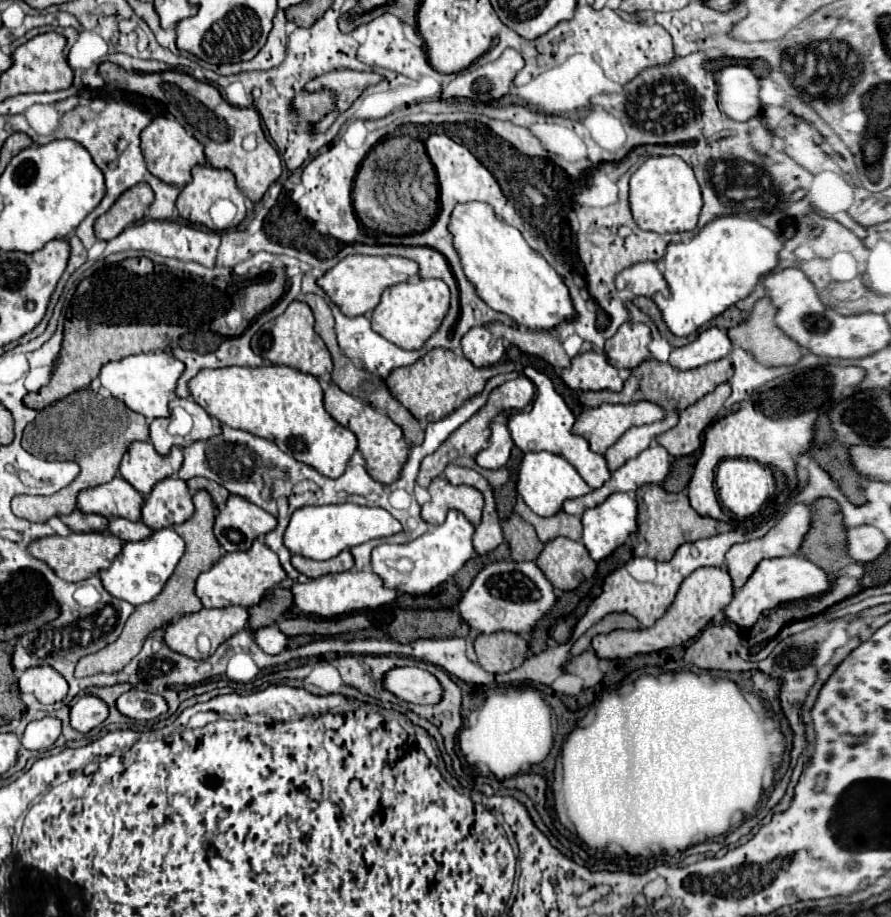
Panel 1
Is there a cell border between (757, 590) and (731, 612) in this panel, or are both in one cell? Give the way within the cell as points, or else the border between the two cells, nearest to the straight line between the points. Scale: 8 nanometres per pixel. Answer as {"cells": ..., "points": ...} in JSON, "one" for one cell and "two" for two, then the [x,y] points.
{"cells":"one","points":[[742,597]]}

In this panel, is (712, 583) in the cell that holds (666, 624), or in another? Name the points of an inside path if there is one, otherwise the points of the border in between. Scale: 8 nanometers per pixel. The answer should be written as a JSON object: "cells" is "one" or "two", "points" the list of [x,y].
{"cells":"one","points":[[704,602]]}

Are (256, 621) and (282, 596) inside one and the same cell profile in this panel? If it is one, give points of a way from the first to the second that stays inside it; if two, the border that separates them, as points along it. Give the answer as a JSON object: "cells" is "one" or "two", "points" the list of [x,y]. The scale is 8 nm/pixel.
{"cells":"one","points":[[268,608]]}

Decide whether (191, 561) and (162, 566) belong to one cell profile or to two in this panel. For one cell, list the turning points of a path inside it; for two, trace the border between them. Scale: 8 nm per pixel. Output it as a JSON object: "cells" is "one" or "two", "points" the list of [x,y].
{"cells":"two","points":[[159,594],[184,555],[185,542],[179,536]]}

